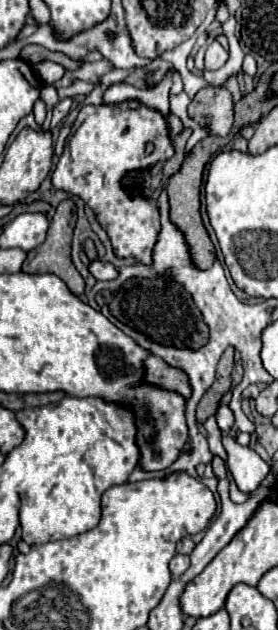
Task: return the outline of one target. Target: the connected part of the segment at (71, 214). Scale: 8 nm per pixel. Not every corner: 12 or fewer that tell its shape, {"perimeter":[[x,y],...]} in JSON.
{"perimeter":[[57,205],[47,239],[27,253],[25,273],[53,273],[81,295],[83,277],[71,263],[77,209]]}

